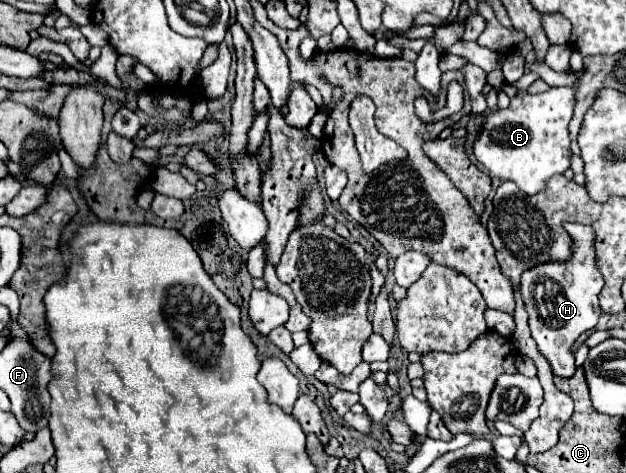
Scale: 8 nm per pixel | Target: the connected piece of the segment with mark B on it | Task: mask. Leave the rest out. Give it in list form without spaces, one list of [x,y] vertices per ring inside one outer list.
[[[552,87],[540,95],[514,97],[510,107],[498,109],[474,141],[474,155],[484,169],[500,181],[514,181],[526,195],[536,195],[554,175],[570,169],[568,121],[574,111],[574,89]]]

